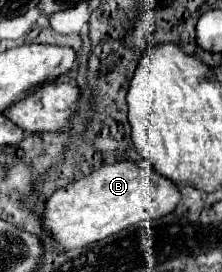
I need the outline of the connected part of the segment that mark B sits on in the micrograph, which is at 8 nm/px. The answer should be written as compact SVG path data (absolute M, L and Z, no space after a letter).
M116 162L56 190L46 202L42 228L50 234L58 252L74 250L108 238L142 220L162 218L174 210L178 200L178 188L164 176L154 170L144 170L134 162Z

